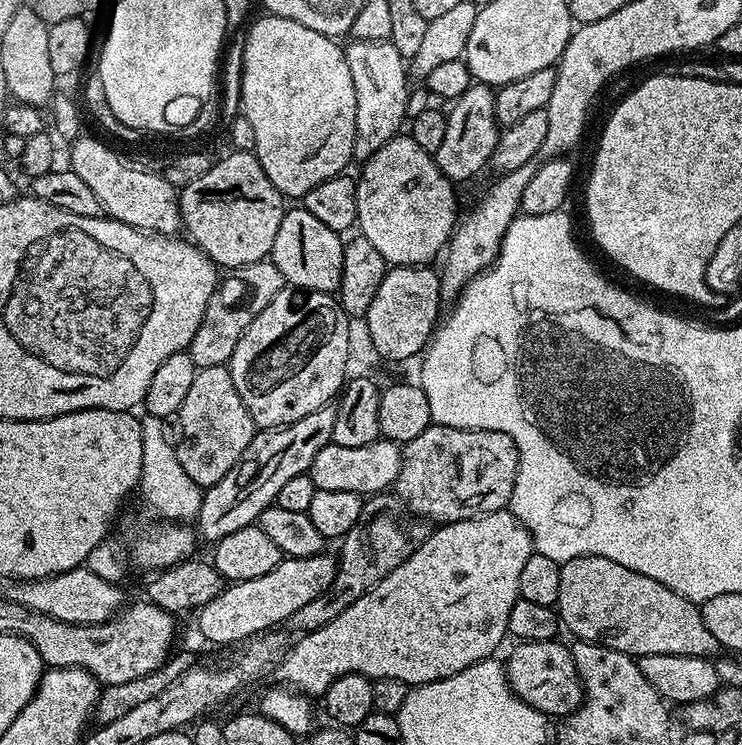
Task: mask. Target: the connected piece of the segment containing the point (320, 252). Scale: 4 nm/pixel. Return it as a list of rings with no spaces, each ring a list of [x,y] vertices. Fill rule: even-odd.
[[[289,207],[282,218],[282,226],[278,226],[278,234],[274,234],[270,259],[293,289],[336,294],[342,282],[344,245],[341,233],[318,222],[318,218],[314,218],[314,214],[310,214],[304,207]]]

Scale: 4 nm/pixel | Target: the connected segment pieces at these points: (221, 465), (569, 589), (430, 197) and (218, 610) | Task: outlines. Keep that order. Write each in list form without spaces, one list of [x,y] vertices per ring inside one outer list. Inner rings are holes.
[[[210,366],[197,371],[186,399],[182,401],[179,420],[180,440],[175,441],[178,462],[182,462],[182,470],[186,470],[186,474],[190,474],[190,478],[204,490],[230,474],[258,431],[250,418],[250,410],[246,410],[242,398],[238,398],[238,390],[234,390],[231,371],[225,366]]]
[[[579,556],[561,564],[555,607],[561,625],[567,631],[569,628],[576,640],[605,644],[633,658],[650,654],[712,658],[718,652],[714,634],[706,630],[697,605],[682,598],[682,594],[674,594],[662,582],[626,570],[610,558]]]
[[[397,134],[386,146],[382,146],[369,160],[363,161],[364,168],[356,180],[356,197],[358,214],[356,223],[359,235],[365,236],[378,249],[378,254],[387,260],[389,265],[415,264],[428,266],[436,255],[447,249],[453,231],[458,223],[456,216],[456,192],[453,181],[447,180],[438,170],[436,157],[431,152],[422,150],[411,135]]]
[[[328,555],[284,558],[274,570],[270,570],[270,574],[262,574],[262,578],[229,583],[218,598],[199,609],[201,634],[212,644],[239,645],[261,632],[275,629],[283,620],[284,623],[291,621],[294,613],[302,610],[306,602],[314,602],[314,598],[334,582],[337,557]]]

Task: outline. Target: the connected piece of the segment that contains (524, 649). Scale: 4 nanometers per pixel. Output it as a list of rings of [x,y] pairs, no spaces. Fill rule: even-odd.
[[[559,639],[546,642],[525,640],[517,643],[517,648],[506,659],[508,685],[512,687],[512,693],[549,718],[571,716],[584,703],[584,683],[574,666],[572,649],[567,643],[560,643]]]

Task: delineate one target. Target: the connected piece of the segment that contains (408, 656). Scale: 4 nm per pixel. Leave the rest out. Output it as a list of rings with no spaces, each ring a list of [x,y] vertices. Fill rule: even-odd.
[[[511,510],[487,512],[484,516],[478,516],[474,520],[459,520],[453,524],[439,525],[435,530],[429,531],[426,542],[422,542],[422,546],[418,546],[418,550],[414,550],[414,554],[410,554],[410,558],[406,558],[406,562],[402,562],[402,566],[390,570],[390,574],[386,574],[386,578],[382,578],[382,582],[378,582],[369,592],[362,594],[362,598],[358,598],[358,602],[354,602],[354,606],[342,610],[342,614],[338,614],[338,618],[334,618],[334,622],[326,622],[326,626],[322,626],[318,630],[303,633],[299,637],[301,640],[297,644],[295,641],[289,647],[288,653],[280,659],[280,663],[274,669],[274,676],[280,679],[277,681],[281,685],[291,686],[309,698],[323,697],[330,684],[346,674],[365,676],[366,679],[373,682],[382,678],[398,678],[398,682],[409,686],[429,684],[438,682],[442,678],[450,678],[454,674],[474,666],[480,660],[489,659],[495,653],[492,651],[503,640],[506,640],[510,610],[520,595],[518,578],[522,578],[522,566],[526,566],[526,558],[530,558],[533,554],[532,536],[526,530],[524,523]]]

